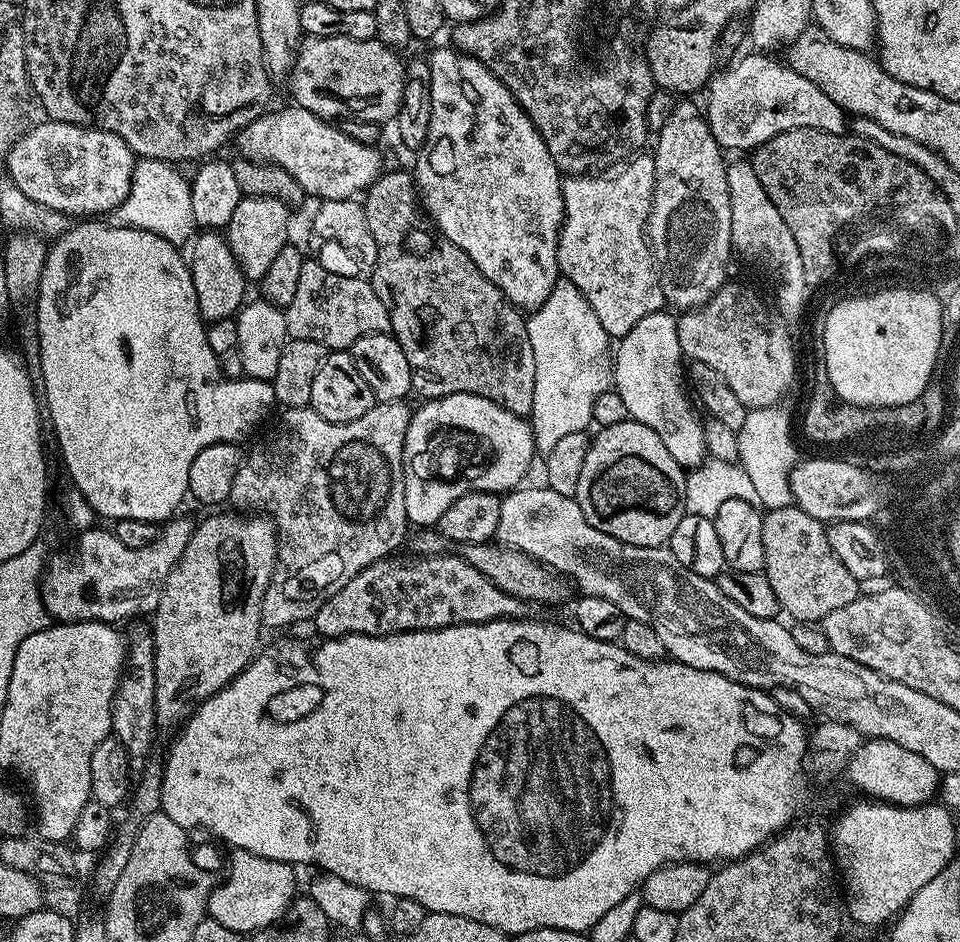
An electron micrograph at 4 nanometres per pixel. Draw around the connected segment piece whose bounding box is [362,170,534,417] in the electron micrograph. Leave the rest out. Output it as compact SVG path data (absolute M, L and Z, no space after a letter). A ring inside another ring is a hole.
M388 170L381 171L380 177L376 179L371 186L368 187L366 195L363 197L362 203L364 205L364 213L368 219L368 225L370 226L370 234L374 238L374 246L376 247L376 262L371 265L370 272L370 283L372 289L378 294L378 298L382 298L382 306L386 306L386 310L390 314L390 332L391 335L395 336L398 346L402 346L402 354L406 354L406 362L410 362L412 367L412 387L418 393L421 392L421 397L424 398L435 398L438 396L449 396L450 394L458 394L459 392L465 392L466 394L478 394L479 396L485 396L490 398L494 403L501 404L506 410L510 410L516 416L527 417L532 410L532 403L534 402L534 350L530 350L530 338L528 337L528 325L525 317L522 315L521 309L517 308L515 304L511 302L500 293L498 286L494 286L494 282L490 282L482 274L482 270L478 270L478 266L474 266L474 262L470 262L470 258L462 250L458 250L458 246L454 246L449 240L444 239L443 236L437 234L435 231L420 228L423 224L426 224L425 217L422 215L421 209L418 207L418 193L416 185L414 183L414 176L411 171L408 172L388 172ZM400 228L412 228L404 237L400 240Z

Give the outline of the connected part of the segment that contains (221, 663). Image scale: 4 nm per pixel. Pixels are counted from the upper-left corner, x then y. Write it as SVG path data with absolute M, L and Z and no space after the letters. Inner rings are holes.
M232 514L236 516L208 516L201 524L197 523L192 530L190 542L186 542L186 550L182 550L182 558L178 558L176 565L170 570L166 582L162 586L162 594L158 598L158 606L151 617L150 631L154 646L154 706L156 707L157 729L172 728L176 730L184 721L196 711L204 700L209 700L214 694L221 692L239 672L251 662L256 655L260 644L262 625L262 602L266 590L272 581L272 571L276 569L276 528L271 519L264 514Z

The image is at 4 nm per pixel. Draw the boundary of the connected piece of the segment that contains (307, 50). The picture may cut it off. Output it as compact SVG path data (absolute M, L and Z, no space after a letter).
M314 38L301 39L296 49L296 59L292 62L290 81L292 96L299 107L310 110L310 114L320 116L329 122L340 122L345 118L370 120L383 125L384 120L395 121L402 106L404 90L405 61L399 60L397 53L381 40L359 40L358 38Z

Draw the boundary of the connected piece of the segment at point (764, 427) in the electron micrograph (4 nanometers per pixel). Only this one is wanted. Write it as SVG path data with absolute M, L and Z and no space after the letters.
M783 407L754 408L746 414L738 438L739 465L750 474L750 483L765 509L787 508L793 503L790 478L792 468L798 463L796 444L792 441L792 424Z

